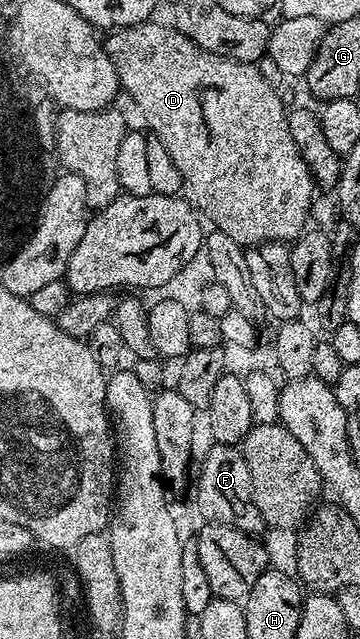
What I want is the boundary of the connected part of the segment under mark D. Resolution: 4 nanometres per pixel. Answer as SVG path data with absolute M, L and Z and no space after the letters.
M155 22L118 28L102 40L102 45L117 69L120 88L131 94L136 109L143 114L146 130L169 149L173 165L181 169L183 191L191 206L214 230L233 237L244 249L268 241L298 239L317 184L299 156L293 133L289 133L288 108L283 107L282 97L256 64L209 53L209 49L193 45L175 26Z

